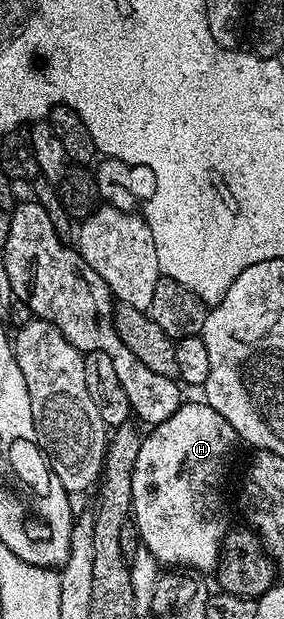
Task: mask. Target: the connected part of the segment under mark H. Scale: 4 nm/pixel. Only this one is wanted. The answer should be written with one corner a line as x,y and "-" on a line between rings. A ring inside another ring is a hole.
197,399
197,401
185,400
178,407
178,411
174,411
174,415
170,415
170,419
151,426
147,432
143,434
138,447
138,459
134,463
134,475
132,476
132,517
140,532
143,548
146,553
148,549
149,555
154,560
161,561
164,567
183,567
185,569
196,569
205,575
211,574
220,564
220,547
224,544
224,537
230,528
230,522
224,518
224,497
220,494
220,488
224,485
224,464
228,461
228,452
231,451
232,444
237,444
237,435
230,427
230,423
226,423
226,419
222,419
222,415
218,415
218,411
214,411
214,407
210,407
208,402
203,399

